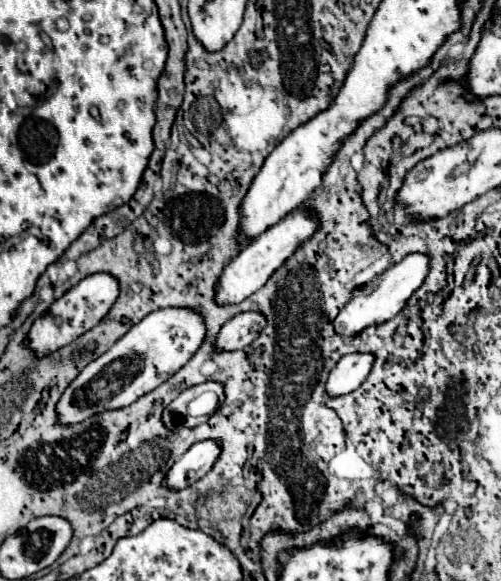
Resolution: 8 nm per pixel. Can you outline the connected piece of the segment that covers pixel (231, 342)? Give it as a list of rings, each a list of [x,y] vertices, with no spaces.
[[[241,312],[233,316],[219,332],[215,346],[219,350],[241,350],[249,346],[265,328],[265,316],[261,312]]]

